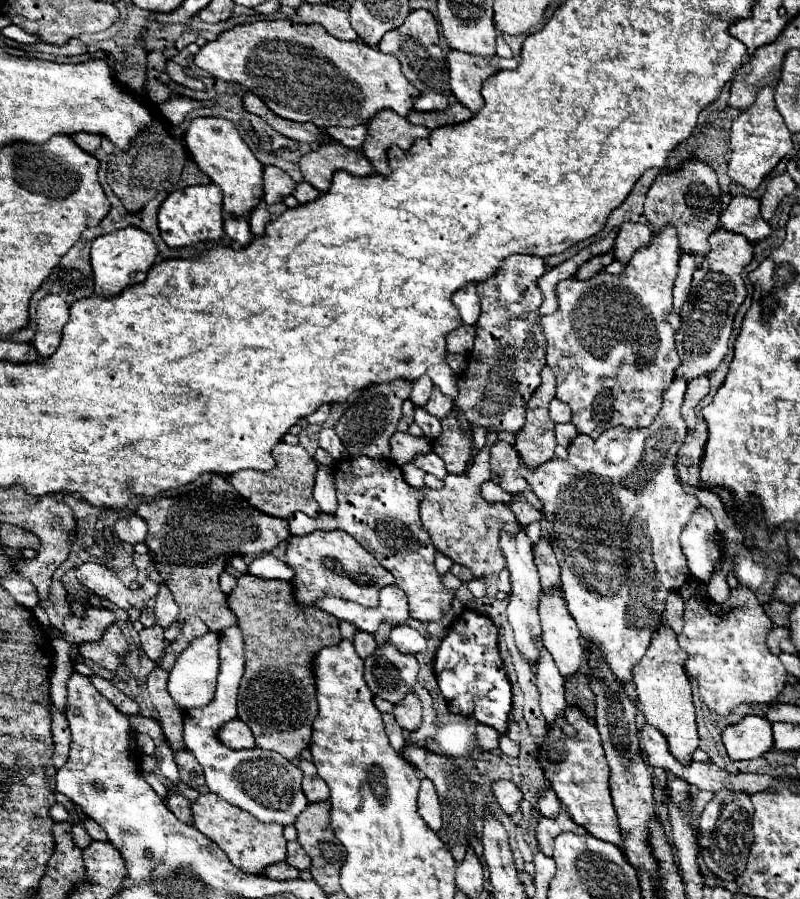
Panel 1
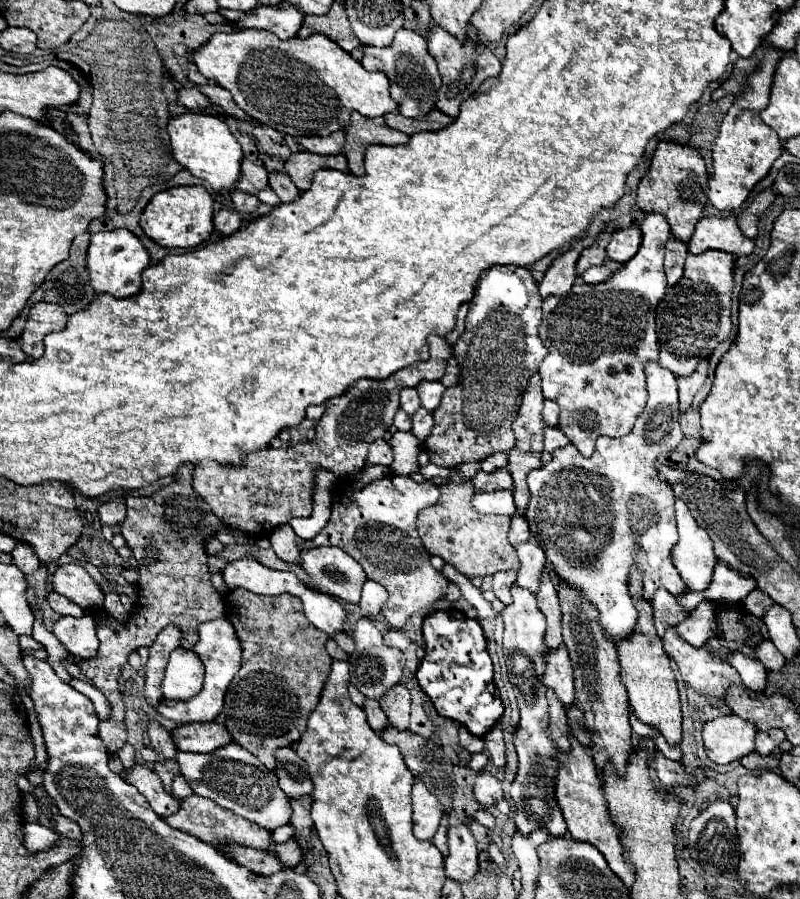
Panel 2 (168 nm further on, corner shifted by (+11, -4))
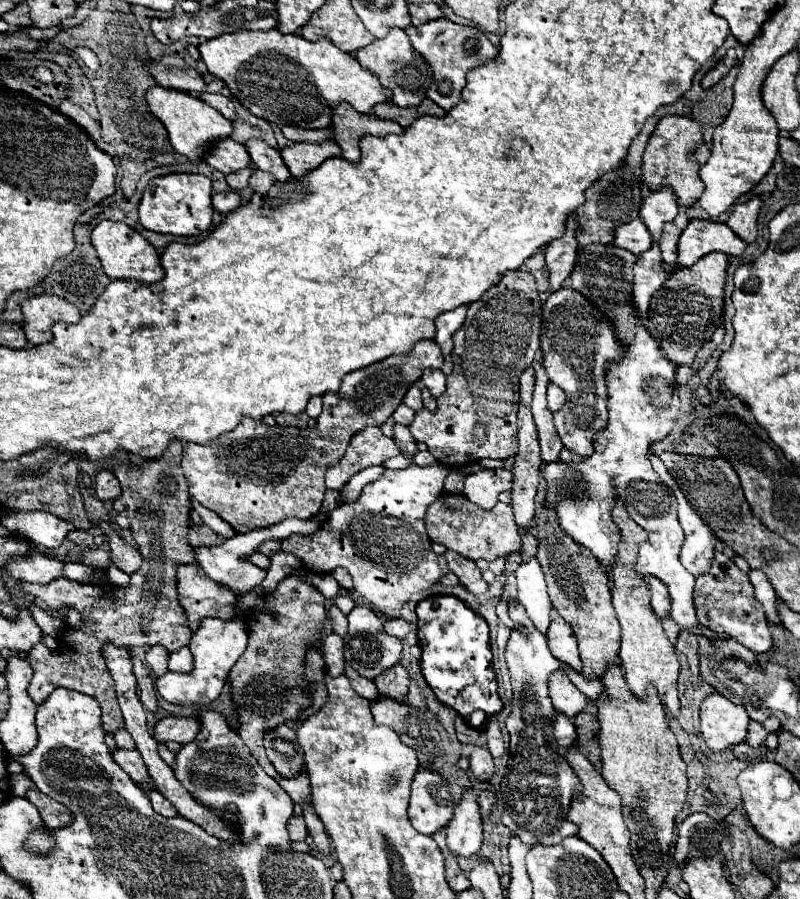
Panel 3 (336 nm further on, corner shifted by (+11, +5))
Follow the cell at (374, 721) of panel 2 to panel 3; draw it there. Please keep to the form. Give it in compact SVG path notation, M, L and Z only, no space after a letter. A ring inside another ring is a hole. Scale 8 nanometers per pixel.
M346 665L346 675L348 675L348 679L350 679L350 683L352 683L352 687L364 697L364 699L368 699L368 701L378 701L378 691L376 691L376 685L372 683L372 681L368 681L366 677L362 677L362 675L358 675L352 667L348 667Z

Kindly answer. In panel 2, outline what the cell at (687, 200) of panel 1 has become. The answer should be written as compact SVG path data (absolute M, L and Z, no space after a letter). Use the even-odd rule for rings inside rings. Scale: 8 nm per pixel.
M660 142L652 160L646 176L638 184L638 208L644 212L660 212L666 216L672 234L678 240L688 242L696 222L702 218L704 206L706 206L706 184L708 184L708 172L706 164L700 156L698 150L686 144L678 142Z

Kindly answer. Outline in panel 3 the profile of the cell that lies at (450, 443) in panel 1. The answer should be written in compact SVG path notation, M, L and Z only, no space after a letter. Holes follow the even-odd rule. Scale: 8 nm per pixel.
M514 269L506 271L500 281L490 287L478 301L468 305L468 315L464 325L454 333L454 371L448 375L446 391L436 399L436 413L418 411L410 431L412 437L428 445L428 451L436 457L438 463L448 467L462 467L480 459L508 459L516 455L516 413L518 413L518 377L524 369L532 367L538 353L540 337L540 293L536 281L528 271Z

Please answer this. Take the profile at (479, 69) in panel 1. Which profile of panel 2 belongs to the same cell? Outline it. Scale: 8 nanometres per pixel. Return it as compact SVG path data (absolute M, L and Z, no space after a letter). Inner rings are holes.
M434 26L428 34L426 34L426 42L428 42L428 52L430 56L436 60L438 64L438 72L442 76L442 88L438 90L438 98L436 98L436 108L452 118L458 116L458 108L460 104L472 96L478 86L492 76L500 74L500 60L482 44L466 40L460 42L456 36L450 36L450 32L446 32L444 28Z

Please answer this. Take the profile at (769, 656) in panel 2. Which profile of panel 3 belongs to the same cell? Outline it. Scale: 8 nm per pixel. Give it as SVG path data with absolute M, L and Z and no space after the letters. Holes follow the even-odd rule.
M718 551L714 559L714 567L696 579L694 587L694 607L698 621L704 627L710 627L716 633L728 633L738 643L748 647L754 653L768 653L774 647L768 621L764 617L762 605L754 597L754 587L744 571L736 567L736 563L722 551Z

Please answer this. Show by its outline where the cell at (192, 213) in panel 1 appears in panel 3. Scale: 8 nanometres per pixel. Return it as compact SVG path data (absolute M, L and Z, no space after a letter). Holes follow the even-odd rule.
M172 173L156 177L144 189L138 211L140 223L150 231L184 237L202 235L212 225L212 181L198 173Z

